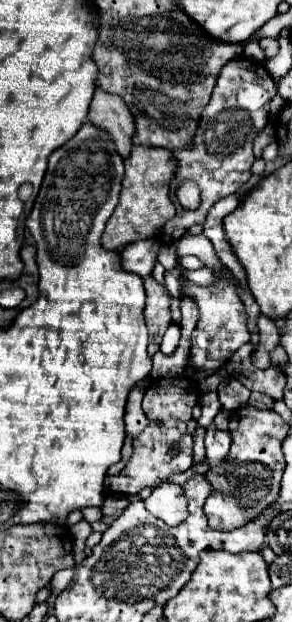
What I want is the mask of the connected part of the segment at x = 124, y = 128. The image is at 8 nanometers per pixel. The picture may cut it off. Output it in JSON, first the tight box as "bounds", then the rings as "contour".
{"bounds":[88,88,134,158],"contour":[[[96,88],[88,120],[112,134],[116,150],[122,158],[130,156],[134,138],[134,118],[130,116],[130,108],[126,108],[126,102],[120,96]]]}

